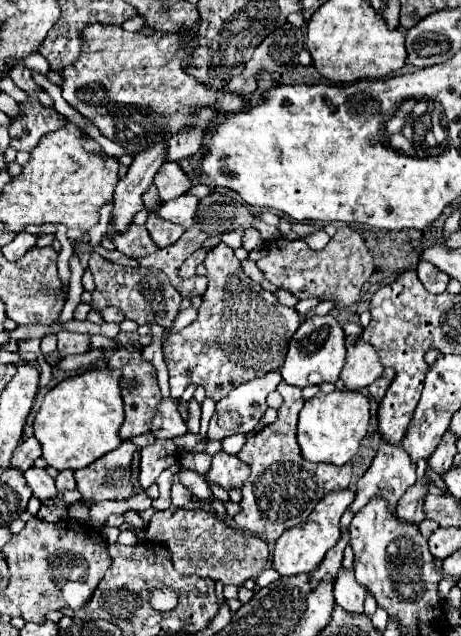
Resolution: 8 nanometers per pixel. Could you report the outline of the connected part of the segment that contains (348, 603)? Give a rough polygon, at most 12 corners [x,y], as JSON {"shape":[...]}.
{"shape":[[355,568],[335,578],[335,602],[361,612],[367,588],[355,580]]}

